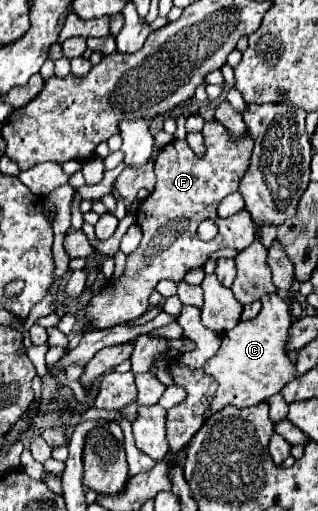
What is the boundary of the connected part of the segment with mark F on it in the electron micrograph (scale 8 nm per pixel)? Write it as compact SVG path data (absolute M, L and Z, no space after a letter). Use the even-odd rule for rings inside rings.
M220 122L204 124L202 134L206 142L206 154L202 158L192 152L186 140L172 140L160 150L154 164L156 186L136 210L136 220L142 228L142 242L134 254L128 254L130 266L126 266L124 278L116 282L110 278L96 290L94 298L86 306L88 328L102 330L140 318L148 310L148 296L162 278L180 282L188 270L202 268L220 248L234 248L240 252L252 244L254 222L248 210L240 210L228 218L220 218L216 212L218 204L238 190L240 174L244 174L250 162L252 138L246 136L234 142ZM206 218L212 218L220 228L216 238L210 242L202 242L196 234L198 224Z

